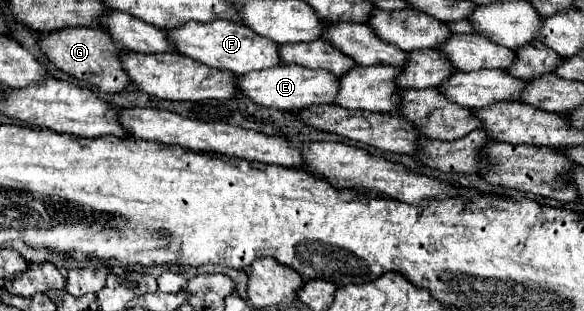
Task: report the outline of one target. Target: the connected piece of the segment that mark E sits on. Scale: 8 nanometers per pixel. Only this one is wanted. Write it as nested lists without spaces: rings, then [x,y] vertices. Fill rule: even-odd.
[[[275,66],[273,70],[257,70],[237,78],[237,90],[253,104],[277,110],[301,110],[311,104],[333,104],[337,96],[337,76],[329,70],[311,70],[303,66]]]

